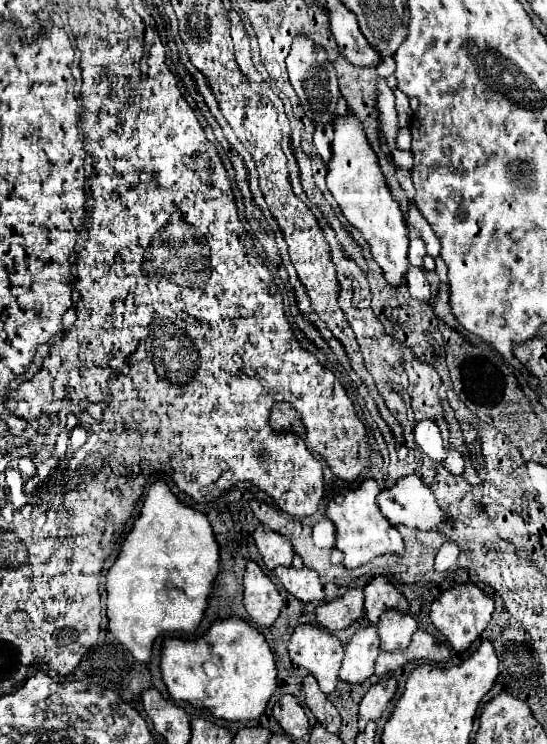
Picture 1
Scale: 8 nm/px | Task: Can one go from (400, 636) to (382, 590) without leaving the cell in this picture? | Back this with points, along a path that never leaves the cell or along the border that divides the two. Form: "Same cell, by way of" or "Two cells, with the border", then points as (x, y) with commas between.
Two cells, with the border (376, 624), (380, 621), (382, 614), (390, 610), (396, 610), (396, 612), (408, 614)

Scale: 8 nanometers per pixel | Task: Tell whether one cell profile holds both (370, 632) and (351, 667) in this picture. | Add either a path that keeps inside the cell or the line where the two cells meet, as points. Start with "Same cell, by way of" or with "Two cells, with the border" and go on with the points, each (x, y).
Same cell, by way of (363, 650)

